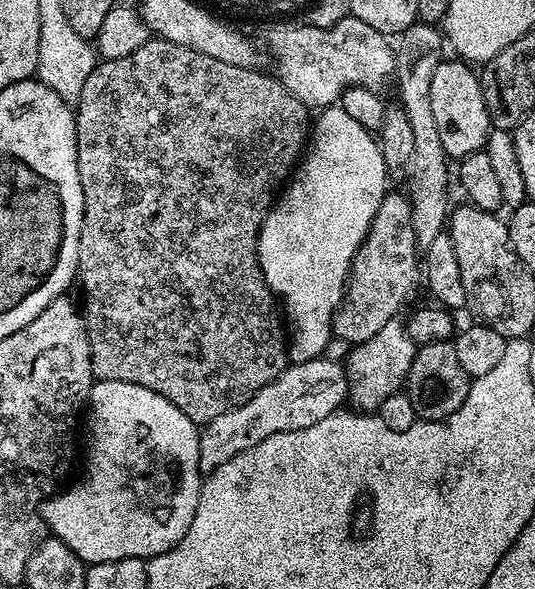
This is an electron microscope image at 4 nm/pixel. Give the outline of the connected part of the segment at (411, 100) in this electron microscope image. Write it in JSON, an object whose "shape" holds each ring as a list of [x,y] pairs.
{"shape":[[[416,21],[403,33],[398,35],[395,50],[395,72],[393,82],[399,85],[398,105],[403,107],[405,116],[409,116],[409,124],[413,128],[413,156],[409,156],[409,164],[405,167],[407,187],[405,193],[411,200],[413,216],[413,232],[415,245],[426,252],[429,244],[444,233],[449,222],[449,205],[447,206],[447,153],[441,148],[441,136],[437,132],[437,124],[433,120],[433,107],[429,100],[429,83],[433,80],[433,72],[437,64],[444,61],[445,39],[432,23]]]}

